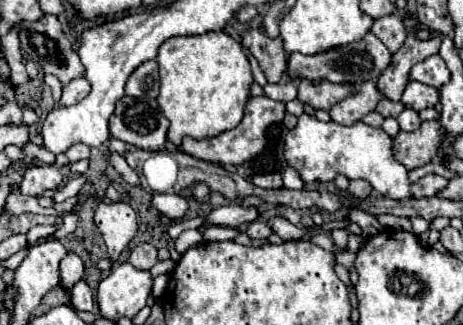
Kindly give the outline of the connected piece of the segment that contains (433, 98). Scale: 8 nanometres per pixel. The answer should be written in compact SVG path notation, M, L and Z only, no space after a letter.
M410 82L402 94L402 104L412 110L432 108L440 102L440 92L434 86L426 86L422 82Z

